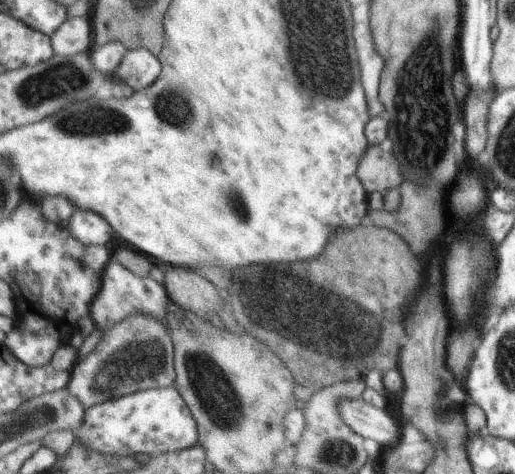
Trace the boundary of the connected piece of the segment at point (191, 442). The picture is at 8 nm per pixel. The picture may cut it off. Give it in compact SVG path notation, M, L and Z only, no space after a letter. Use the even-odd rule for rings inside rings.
M152 388L139 391L87 410L85 425L76 431L91 449L108 455L150 455L159 458L173 451L201 445L200 425L180 389Z

